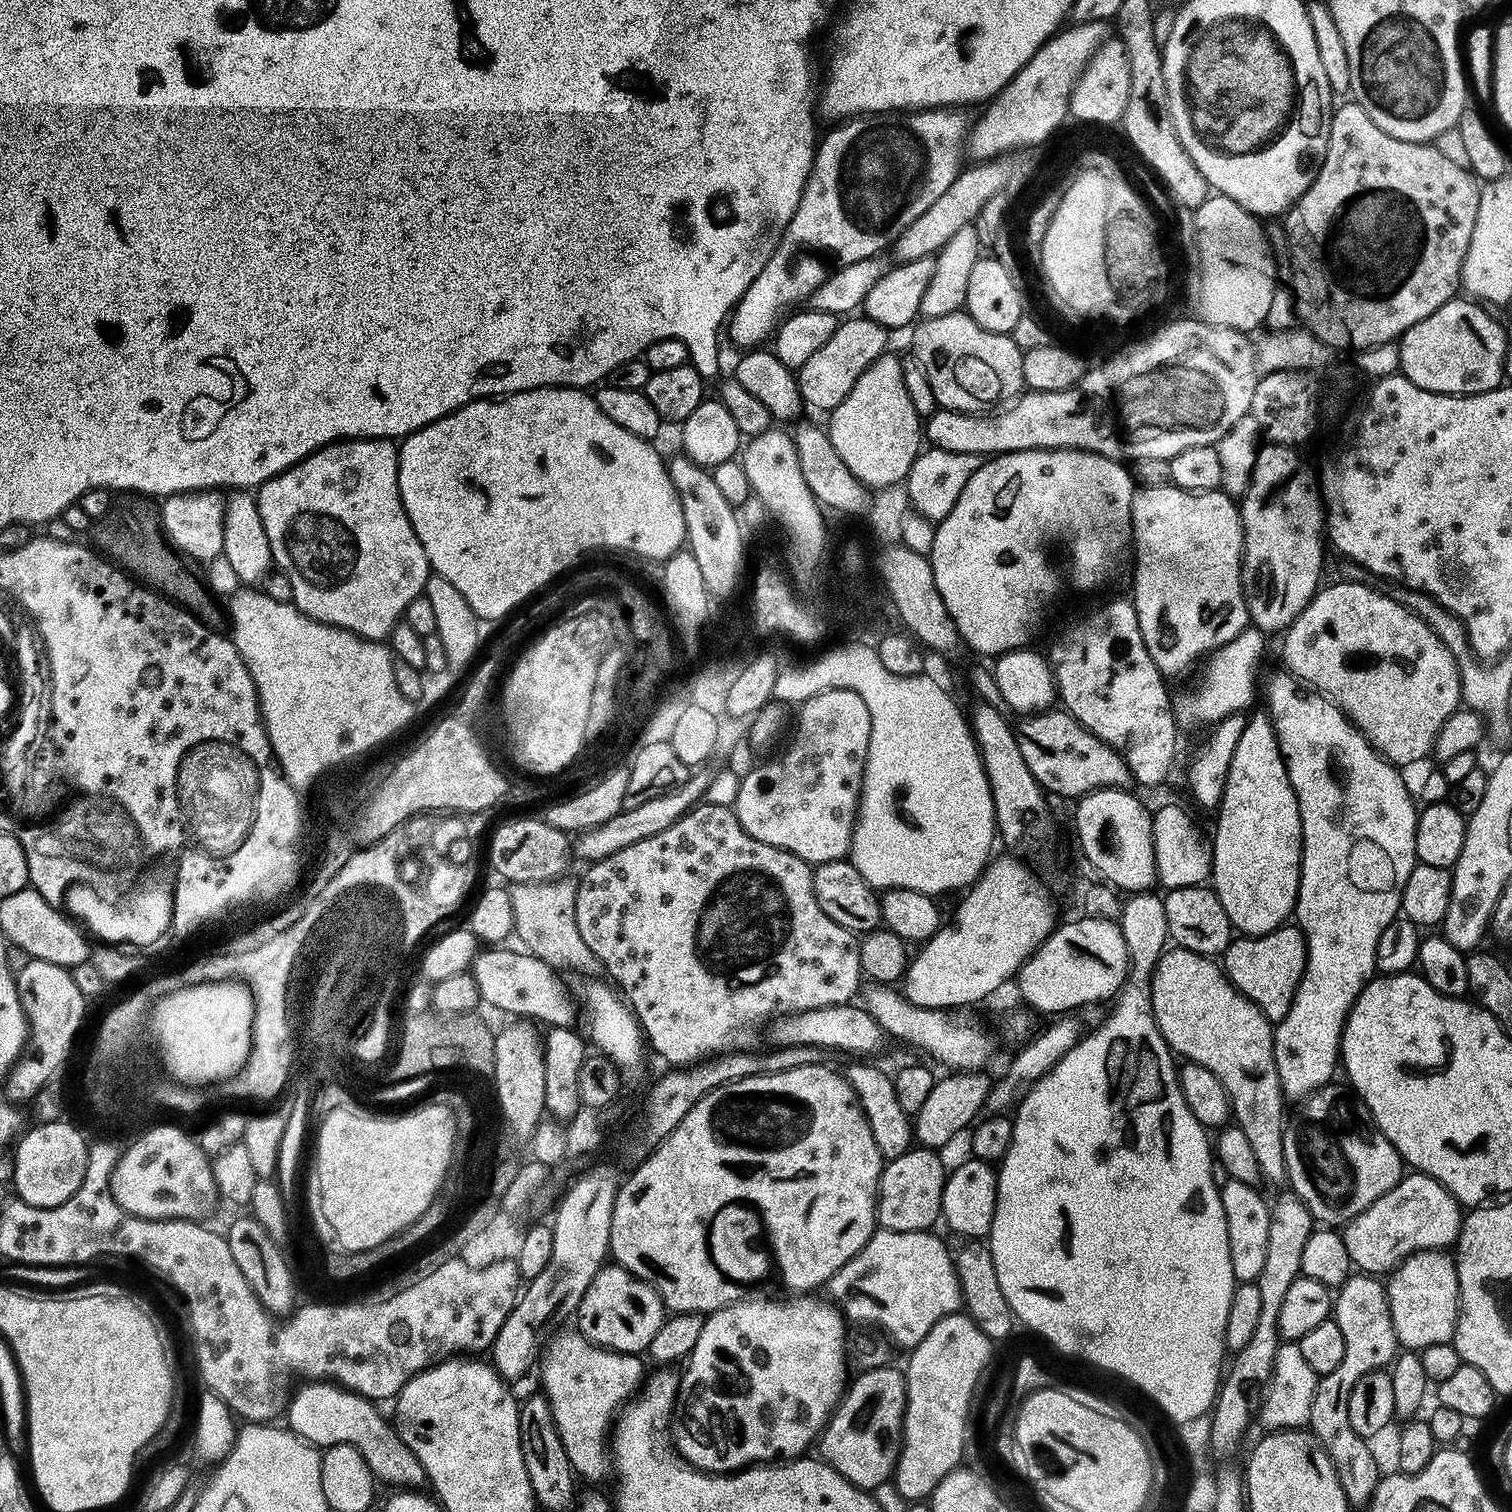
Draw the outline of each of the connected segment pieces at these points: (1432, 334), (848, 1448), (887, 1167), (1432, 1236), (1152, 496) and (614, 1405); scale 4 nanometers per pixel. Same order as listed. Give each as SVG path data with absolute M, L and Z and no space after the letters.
M1455 296L1430 314L1422 322L1416 323L1399 341L1401 375L1414 382L1420 389L1432 393L1448 395L1472 395L1486 393L1503 383L1505 346L1508 337L1500 326L1477 301L1464 296Z
M889 1364L857 1373L856 1380L849 1383L840 1403L827 1417L828 1425L820 1436L819 1455L824 1463L842 1474L842 1478L849 1480L856 1488L873 1490L879 1484L891 1481L896 1471L896 1460L900 1457L900 1447L903 1444L904 1407L899 1403L894 1404L894 1395L901 1397L905 1393L906 1380L903 1371L894 1367L895 1365Z
M912 1146L906 1154L885 1163L876 1201L876 1219L881 1229L890 1232L923 1232L931 1229L935 1220L941 1219L946 1167L939 1155L939 1151L929 1147Z
M1409 1171L1378 1202L1343 1225L1346 1250L1364 1274L1391 1273L1413 1252L1448 1250L1460 1239L1462 1205L1433 1176Z
M1162 484L1140 486L1135 489L1132 498L1132 538L1134 541L1134 556L1136 552L1136 581L1132 584L1130 599L1136 605L1138 614L1138 626L1144 639L1146 650L1150 658L1156 663L1156 669L1165 678L1180 676L1188 672L1200 656L1211 657L1213 653L1236 639L1249 627L1248 607L1244 601L1244 582L1242 579L1242 561L1244 558L1244 524L1240 521L1240 509L1237 501L1232 501L1227 496L1227 491L1217 490L1215 492L1190 492L1186 488L1177 488L1175 484Z
M560 1332L552 1341L547 1341L542 1355L538 1360L540 1380L544 1383L543 1395L548 1397L550 1410L554 1410L554 1422L560 1432L562 1446L570 1458L573 1471L581 1478L592 1482L600 1481L610 1472L610 1429L614 1417L621 1411L622 1406L641 1391L646 1377L646 1369L639 1355L630 1352L614 1352L601 1348L587 1340L583 1332Z

